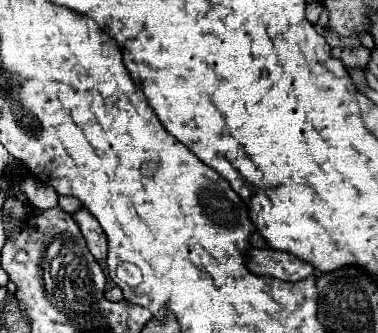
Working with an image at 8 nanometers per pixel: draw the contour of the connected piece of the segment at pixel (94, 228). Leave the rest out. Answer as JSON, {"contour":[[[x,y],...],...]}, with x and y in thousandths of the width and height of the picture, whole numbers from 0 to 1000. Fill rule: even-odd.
{"contour":[[[212,625],[206,637],[196,637],[190,655],[206,667],[212,697],[217,697],[217,709],[228,721],[238,757],[254,769],[254,781],[259,787],[280,781],[286,727],[280,727],[280,703],[270,697],[270,679],[259,673],[259,661],[249,661],[249,649],[228,625]]]}

